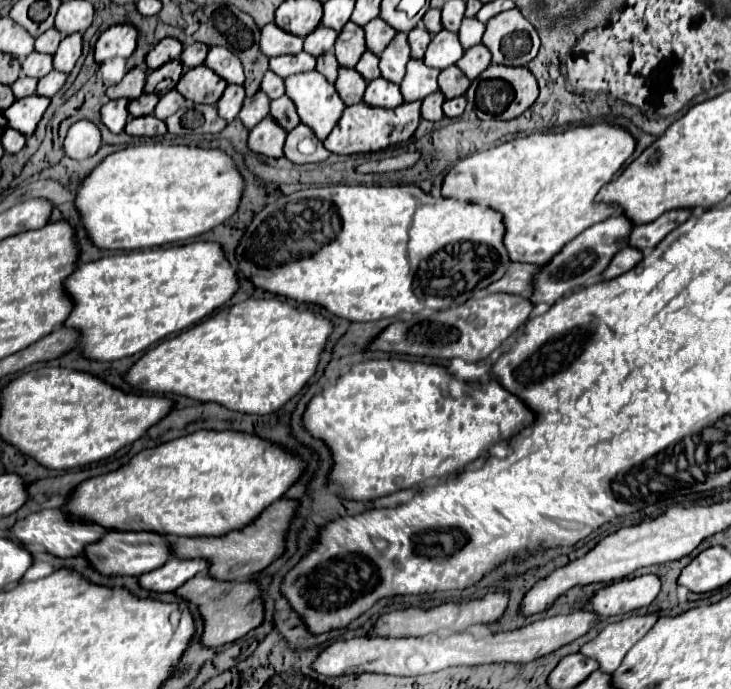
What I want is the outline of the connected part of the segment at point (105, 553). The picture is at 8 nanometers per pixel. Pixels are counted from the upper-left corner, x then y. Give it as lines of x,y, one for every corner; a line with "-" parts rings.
109,531
103,539
85,549
93,567
105,575
143,575
163,563
169,555
169,539
155,531

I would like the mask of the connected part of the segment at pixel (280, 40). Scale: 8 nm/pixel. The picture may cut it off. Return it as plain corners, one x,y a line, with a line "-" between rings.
269,23
261,29
261,51
267,57
275,55
295,55
303,51
303,41
297,35
289,35
287,31
281,31
275,23

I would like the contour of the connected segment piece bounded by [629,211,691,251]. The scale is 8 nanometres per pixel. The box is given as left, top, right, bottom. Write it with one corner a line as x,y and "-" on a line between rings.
671,211
669,215
661,215
661,219
655,219
653,223
641,223
633,227
629,245
639,247
643,251
653,249
669,231
673,231
677,225
685,223
691,217
691,211

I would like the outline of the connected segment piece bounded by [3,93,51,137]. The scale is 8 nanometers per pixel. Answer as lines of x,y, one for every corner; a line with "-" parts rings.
31,95
25,99
17,99
9,109
5,109
5,117
9,121
9,127
21,131
25,137
33,135
37,123
41,121
43,113
47,111
51,99
43,95

